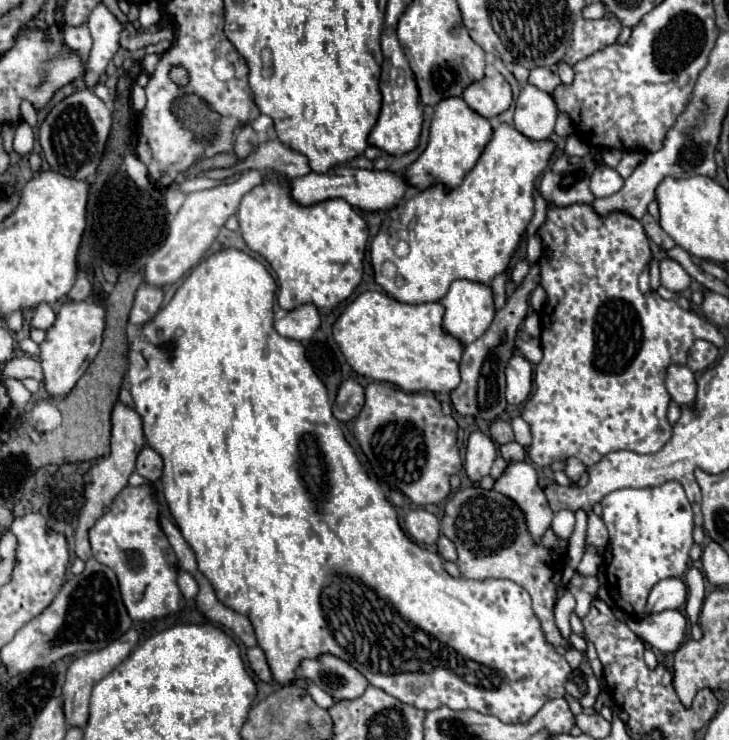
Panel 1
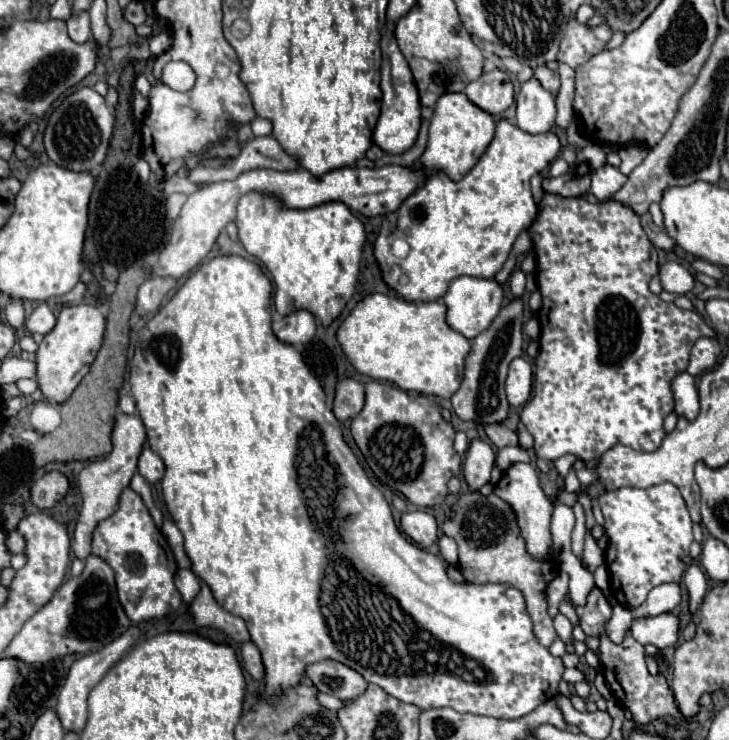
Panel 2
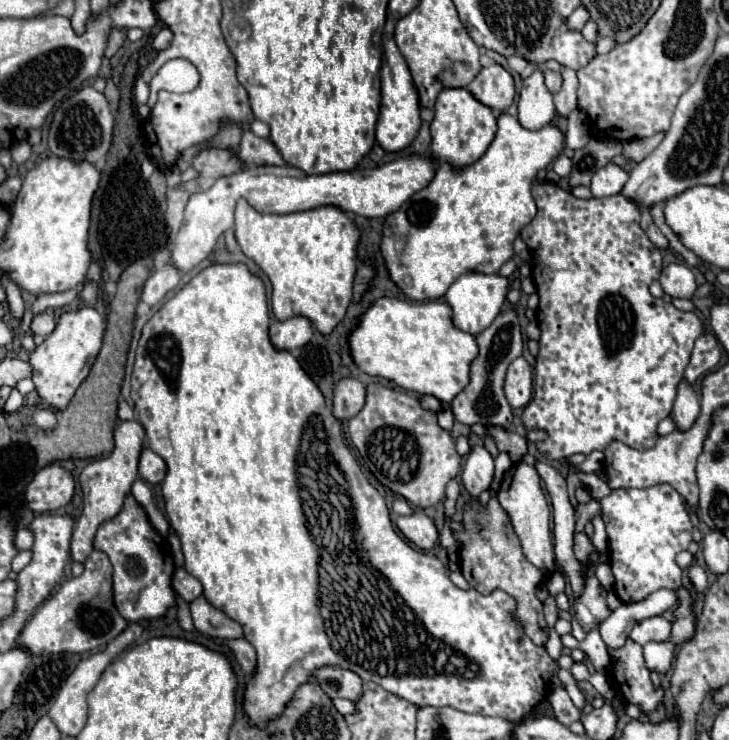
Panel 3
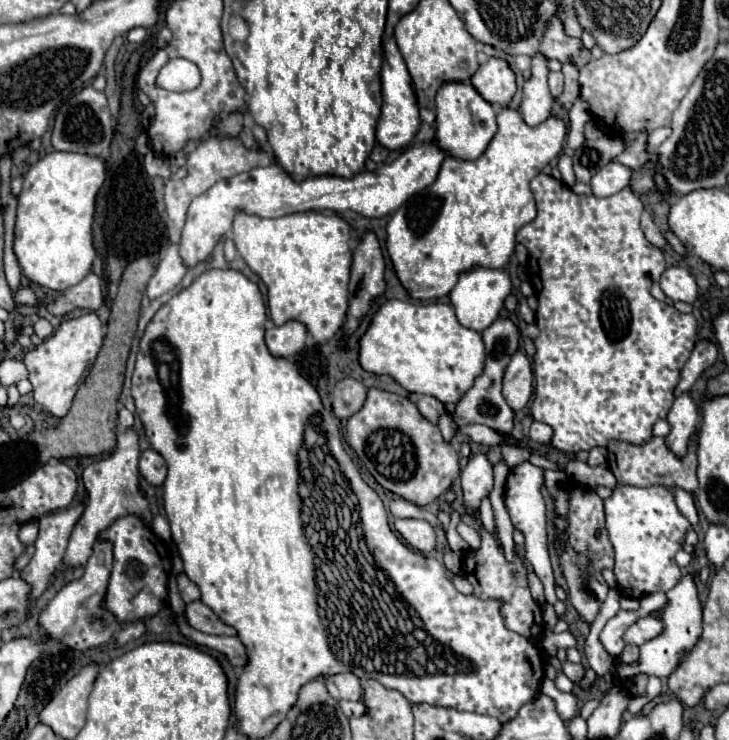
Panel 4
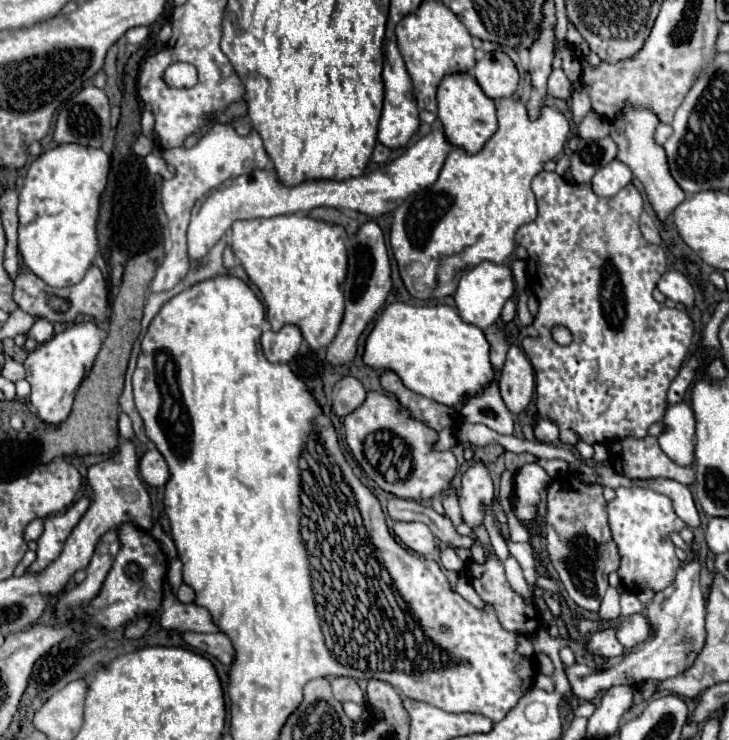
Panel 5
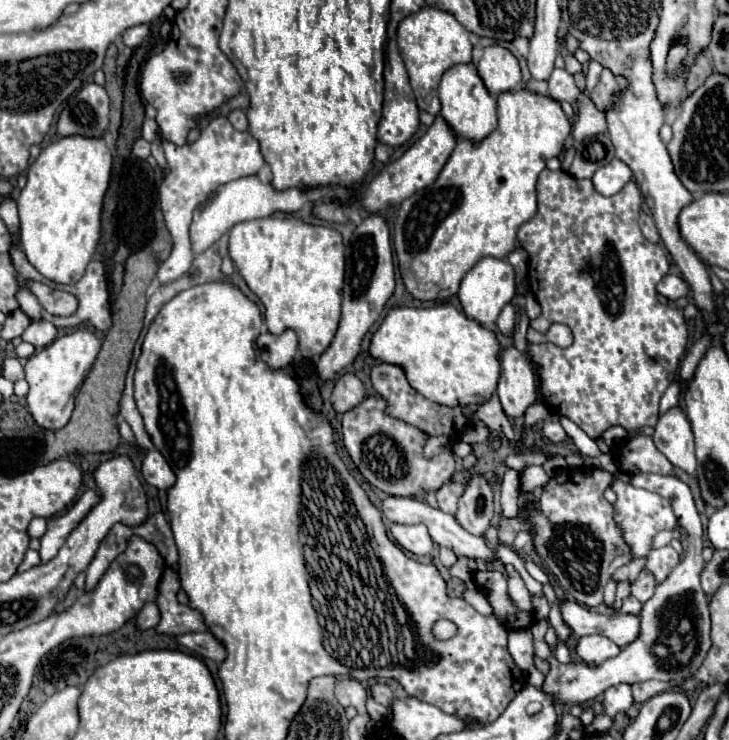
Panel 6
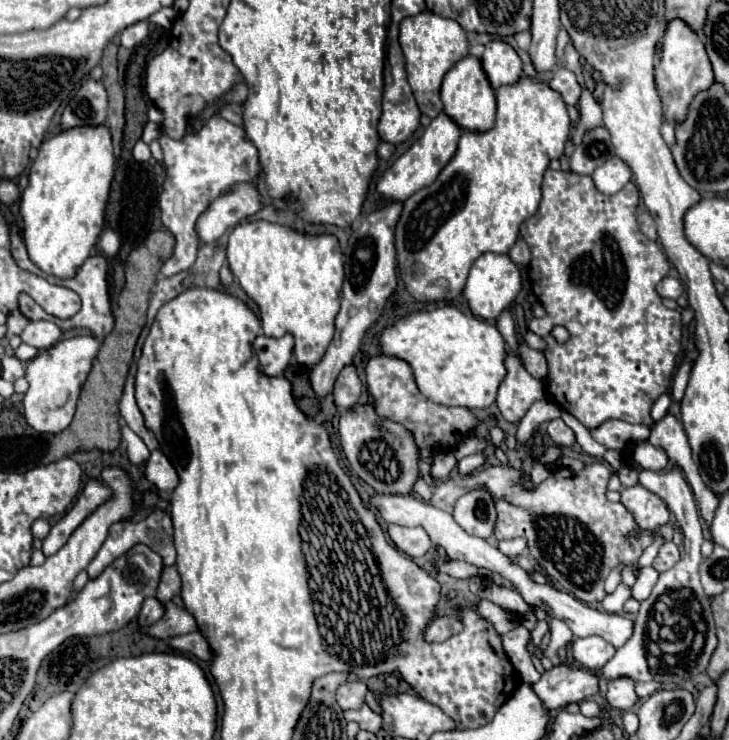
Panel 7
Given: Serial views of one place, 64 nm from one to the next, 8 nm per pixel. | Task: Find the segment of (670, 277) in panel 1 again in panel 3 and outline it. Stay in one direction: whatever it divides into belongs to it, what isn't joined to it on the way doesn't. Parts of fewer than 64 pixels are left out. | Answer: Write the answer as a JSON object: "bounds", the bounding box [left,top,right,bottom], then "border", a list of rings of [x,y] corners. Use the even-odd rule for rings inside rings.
{"bounds":[660,264,696,300],"border":[[[670,264],[662,270],[660,276],[662,290],[672,298],[686,298],[690,300],[696,292],[696,280],[692,270],[686,264]]]}

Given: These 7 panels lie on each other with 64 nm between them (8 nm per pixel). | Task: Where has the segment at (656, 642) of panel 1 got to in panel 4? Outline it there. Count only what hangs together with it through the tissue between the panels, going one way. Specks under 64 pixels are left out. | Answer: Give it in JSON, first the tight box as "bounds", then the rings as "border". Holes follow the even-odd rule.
{"bounds":[624,616,662,646],"border":[[[644,616],[644,618],[638,618],[626,632],[624,632],[624,642],[626,644],[634,644],[634,646],[640,646],[648,640],[652,640],[654,636],[658,636],[662,632],[662,624],[656,616]]]}

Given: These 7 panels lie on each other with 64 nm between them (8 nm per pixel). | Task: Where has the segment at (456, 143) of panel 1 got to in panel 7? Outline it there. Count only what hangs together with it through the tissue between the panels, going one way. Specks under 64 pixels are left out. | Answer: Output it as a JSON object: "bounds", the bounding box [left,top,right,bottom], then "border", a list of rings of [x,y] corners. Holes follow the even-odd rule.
{"bounds":[442,56,496,130],"border":[[[464,56],[460,62],[456,62],[448,74],[444,76],[442,82],[442,104],[444,112],[464,130],[488,130],[494,124],[494,114],[496,114],[496,98],[494,98],[494,88],[488,82],[488,76],[482,68],[482,60],[478,56]]]}

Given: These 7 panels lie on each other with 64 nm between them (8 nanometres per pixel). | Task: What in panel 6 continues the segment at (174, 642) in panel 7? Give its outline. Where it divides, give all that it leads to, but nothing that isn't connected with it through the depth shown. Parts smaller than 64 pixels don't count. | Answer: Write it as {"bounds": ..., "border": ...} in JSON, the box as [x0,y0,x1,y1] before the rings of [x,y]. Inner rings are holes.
{"bounds":[176,632,226,662],"border":[[[196,632],[196,634],[182,634],[176,638],[180,646],[184,646],[186,650],[190,650],[192,654],[204,658],[204,660],[214,660],[214,662],[222,662],[226,652],[222,648],[222,644],[210,634],[210,632]]]}

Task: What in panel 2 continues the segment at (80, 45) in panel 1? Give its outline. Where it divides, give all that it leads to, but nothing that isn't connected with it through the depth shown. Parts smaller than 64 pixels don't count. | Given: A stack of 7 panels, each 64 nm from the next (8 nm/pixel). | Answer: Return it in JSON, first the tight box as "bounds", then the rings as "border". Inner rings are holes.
{"bounds":[66,10,92,42],"border":[[[88,10],[78,12],[76,16],[72,16],[70,20],[66,20],[68,24],[68,34],[74,42],[84,42],[92,38],[92,30],[90,30],[90,16]]]}

